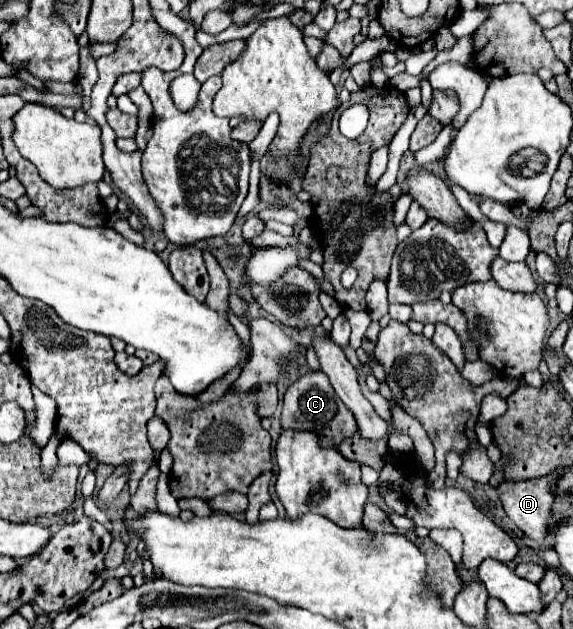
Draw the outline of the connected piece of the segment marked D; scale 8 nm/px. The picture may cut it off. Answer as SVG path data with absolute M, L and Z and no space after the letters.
M547 475L547 477L541 477L541 479L527 479L527 481L521 481L521 483L513 483L509 479L503 479L495 489L499 493L499 499L503 503L503 509L505 513L509 515L509 519L531 539L535 541L541 541L543 535L547 533L547 529L551 527L551 515L549 515L549 509L553 505L553 489L557 485L557 475Z

